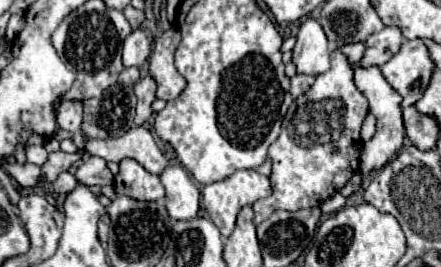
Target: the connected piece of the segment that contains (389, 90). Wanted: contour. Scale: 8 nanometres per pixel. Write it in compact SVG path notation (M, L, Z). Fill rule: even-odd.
M354 44L354 46L340 46L340 50L346 50L346 56L350 58L350 64L354 68L354 80L356 86L362 90L362 94L368 98L370 104L370 112L376 116L376 134L370 142L364 142L362 146L362 154L360 154L360 166L358 172L360 174L370 174L372 170L382 168L392 156L398 154L398 150L402 148L404 142L404 124L402 124L402 110L400 110L400 100L398 92L386 82L386 78L382 76L378 66L372 66L370 70L362 70L358 66L358 58L362 58L362 50L364 44Z

